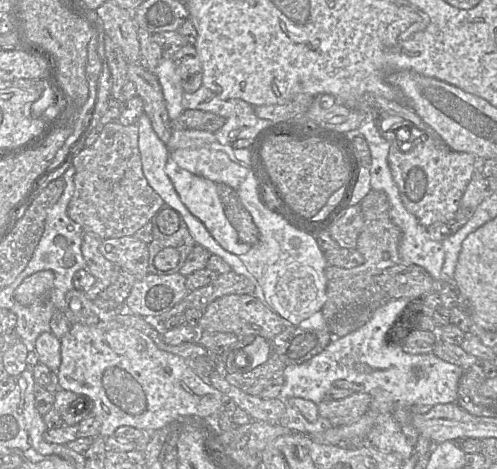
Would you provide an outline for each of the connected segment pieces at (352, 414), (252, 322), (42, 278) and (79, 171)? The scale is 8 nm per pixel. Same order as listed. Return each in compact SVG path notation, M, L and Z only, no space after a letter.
M354 392L341 400L323 400L318 404L320 417L329 420L332 427L349 425L358 421L371 404L371 396L365 392Z
M229 294L207 305L203 310L200 327L204 331L232 333L237 337L261 336L273 340L284 330L284 319L254 295Z
M39 271L24 279L14 291L14 299L24 306L39 305L47 302L54 288L54 272Z
M111 121L104 125L99 137L92 145L82 148L73 158L75 188L67 213L82 227L84 233L92 232L101 240L133 236L141 227L151 222L156 212L165 204L144 176L138 136L139 128L136 123L124 126L118 121Z

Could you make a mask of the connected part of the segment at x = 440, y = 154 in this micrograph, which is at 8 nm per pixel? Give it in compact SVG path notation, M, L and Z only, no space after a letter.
M402 125L398 127L398 129L404 129L401 131L403 133L403 136L400 140L396 141L394 140L393 142L390 143L390 151L388 154L388 163L394 178L394 181L396 182L398 188L399 188L399 193L402 199L402 202L405 206L405 208L412 213L420 222L425 227L428 227L434 223L450 223L453 221L455 218L457 211L460 207L460 202L463 197L463 194L472 180L473 176L476 174L477 171L477 157L471 153L467 152L457 152L452 150L441 138L435 138L433 136L429 136L420 130L418 130L416 127L413 125L407 126L407 125Z

